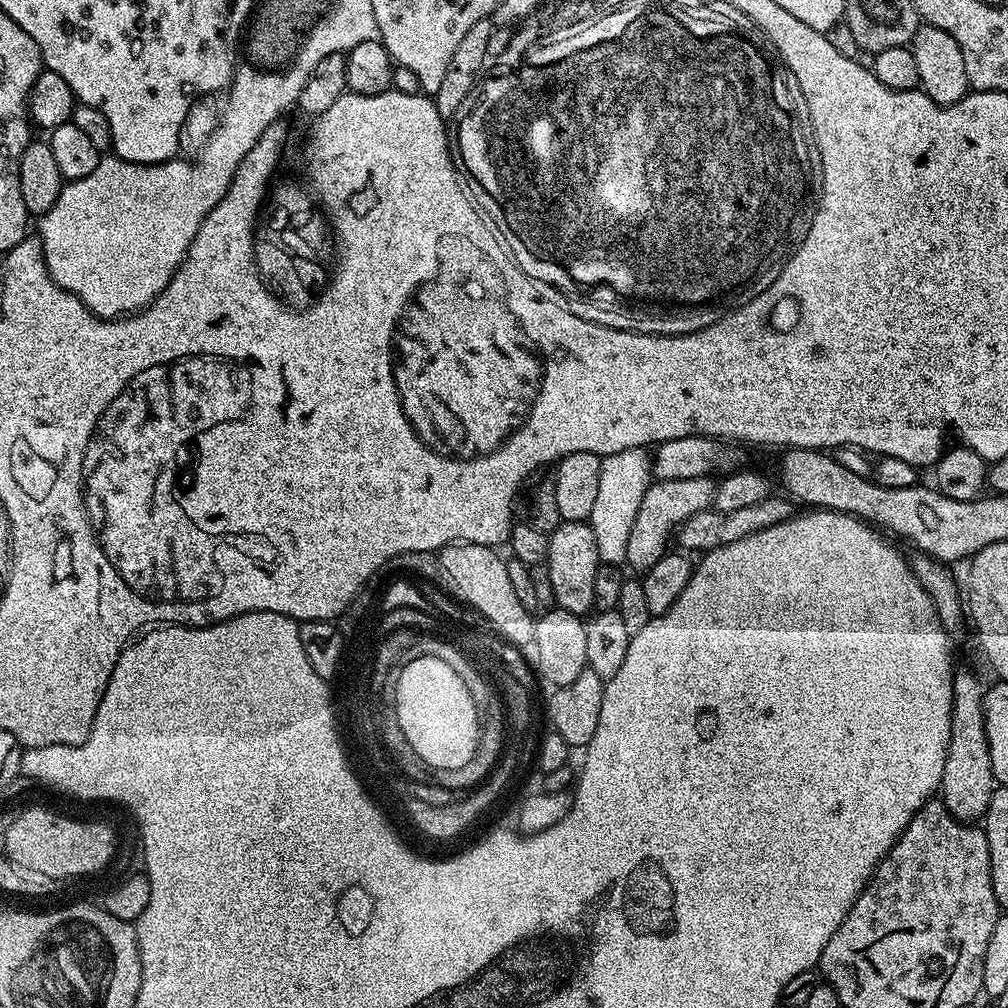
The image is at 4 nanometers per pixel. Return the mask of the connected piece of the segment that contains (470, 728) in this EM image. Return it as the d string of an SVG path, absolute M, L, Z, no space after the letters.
M417 655L397 689L397 720L406 741L432 769L458 770L475 757L480 715L462 676L439 655Z

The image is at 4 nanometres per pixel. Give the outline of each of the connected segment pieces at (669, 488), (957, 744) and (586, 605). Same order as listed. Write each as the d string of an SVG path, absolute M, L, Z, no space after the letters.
M703 476L702 478L686 478L685 480L661 480L654 482L646 490L646 498L642 498L642 506L638 506L638 518L634 518L634 526L630 530L630 542L626 542L626 564L636 574L643 574L658 562L670 548L674 533L686 518L712 507L712 499L716 493L717 481Z
M957 671L952 677L954 682L954 698L952 699L952 733L950 734L950 746L946 754L946 766L942 770L939 795L942 797L946 810L956 820L965 822L983 821L990 806L990 798L994 791L992 779L992 767L990 766L990 750L986 740L986 726L984 725L984 693L985 685L980 685L980 680L972 672Z
M565 520L560 523L548 537L547 565L550 586L554 586L555 607L581 618L587 617L594 608L594 574L598 574L601 563L598 542L594 542L591 524L582 520Z

